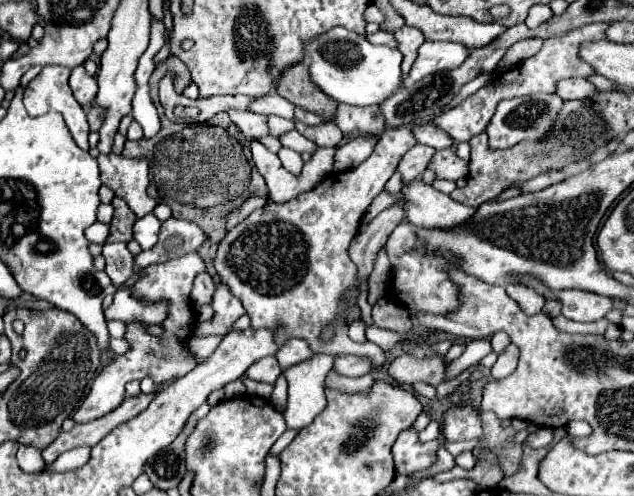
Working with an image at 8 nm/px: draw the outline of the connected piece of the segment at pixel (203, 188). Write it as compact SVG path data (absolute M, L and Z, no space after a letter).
M169 54L163 62L159 62L155 66L155 72L153 72L149 84L151 84L151 98L153 98L153 102L159 110L159 116L161 116L161 130L153 138L141 138L141 140L135 140L135 142L127 140L123 156L125 158L145 156L149 160L149 168L151 168L149 170L151 172L151 182L149 182L147 194L153 200L167 204L173 210L175 218L197 222L197 226L201 226L205 230L205 234L207 234L211 243L218 245L226 235L225 216L229 214L229 210L233 210L235 206L241 206L243 198L247 200L253 194L265 196L267 194L267 184L265 184L265 178L257 172L255 166L249 166L249 178L245 178L245 182L229 182L229 174L225 172L225 162L217 162L217 166L209 166L209 170L205 170L205 164L201 164L201 166L193 164L197 160L191 158L191 156L199 156L199 152L203 154L205 150L195 148L193 136L185 134L185 132L189 132L187 126L167 120L165 114L163 114L163 108L159 104L157 82L169 70L177 74L174 84L182 89L182 93L184 88L191 82L191 75L187 70L187 66L179 58L173 58L173 54Z

